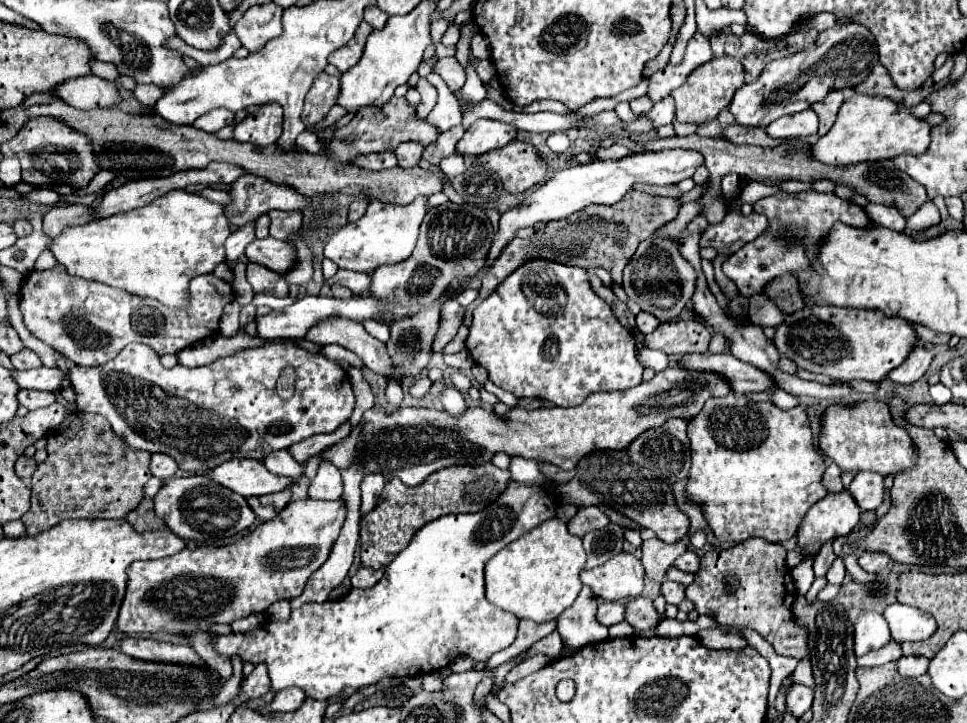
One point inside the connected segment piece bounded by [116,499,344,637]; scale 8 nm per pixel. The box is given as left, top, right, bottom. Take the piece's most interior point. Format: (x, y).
(189, 592)

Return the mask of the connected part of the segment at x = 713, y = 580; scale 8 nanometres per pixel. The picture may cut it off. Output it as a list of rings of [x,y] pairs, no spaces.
[[[748,539],[728,549],[706,551],[694,581],[686,587],[686,599],[694,603],[698,615],[708,615],[722,627],[752,629],[760,633],[776,653],[808,659],[808,629],[796,623],[792,603],[796,587],[786,567],[786,547],[764,539]]]

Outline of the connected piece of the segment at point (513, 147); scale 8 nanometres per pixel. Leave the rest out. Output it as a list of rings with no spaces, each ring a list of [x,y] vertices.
[[[512,141],[502,149],[484,153],[482,157],[478,155],[472,161],[472,167],[494,171],[502,179],[504,189],[510,193],[522,193],[530,189],[546,175],[544,157],[536,151],[536,147],[522,141]]]

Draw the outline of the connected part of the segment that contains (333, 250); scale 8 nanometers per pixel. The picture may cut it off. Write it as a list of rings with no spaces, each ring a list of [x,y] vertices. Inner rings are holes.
[[[422,195],[404,207],[370,201],[366,213],[356,223],[344,225],[328,239],[324,247],[324,256],[342,269],[362,271],[362,273],[370,273],[380,265],[400,263],[410,257],[418,239],[420,223],[426,213],[428,213],[428,197],[422,197]]]

